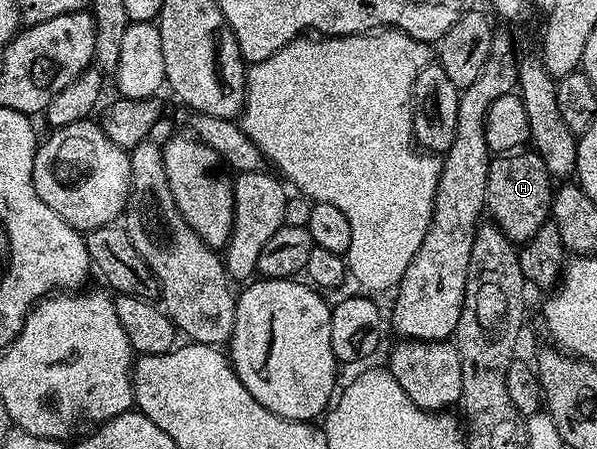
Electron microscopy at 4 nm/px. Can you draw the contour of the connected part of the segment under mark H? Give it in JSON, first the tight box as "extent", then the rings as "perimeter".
{"extent":[485,148,554,244],"perimeter":[[[518,148],[501,152],[489,163],[485,210],[493,213],[490,214],[492,221],[513,243],[524,244],[539,232],[545,222],[550,221],[554,189],[554,179],[549,177],[547,164],[539,160],[536,150]]]}

